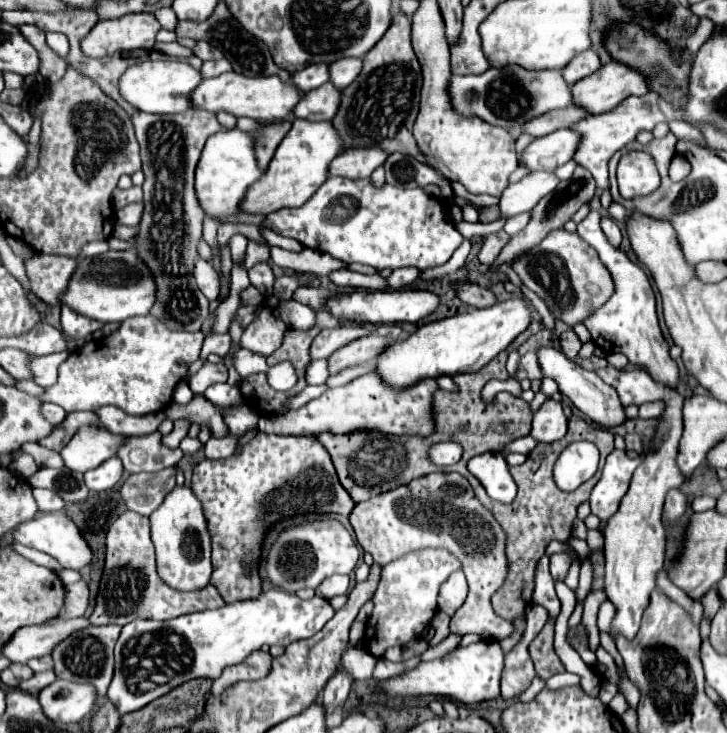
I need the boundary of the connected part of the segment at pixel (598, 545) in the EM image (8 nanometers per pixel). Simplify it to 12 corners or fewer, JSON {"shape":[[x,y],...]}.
{"shape":[[589,531],[587,545],[591,553],[601,551],[604,536],[599,531]]}

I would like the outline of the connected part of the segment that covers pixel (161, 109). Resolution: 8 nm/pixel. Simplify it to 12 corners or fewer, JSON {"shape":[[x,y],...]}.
{"shape":[[143,61],[119,89],[145,113],[197,109],[201,71],[185,61]]}

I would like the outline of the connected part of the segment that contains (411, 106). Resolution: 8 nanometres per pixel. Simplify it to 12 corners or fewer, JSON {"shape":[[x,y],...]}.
{"shape":[[411,21],[363,57],[333,125],[345,147],[425,155]]}

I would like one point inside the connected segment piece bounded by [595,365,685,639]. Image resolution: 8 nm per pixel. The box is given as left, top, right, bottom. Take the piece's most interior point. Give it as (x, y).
(634, 539)

